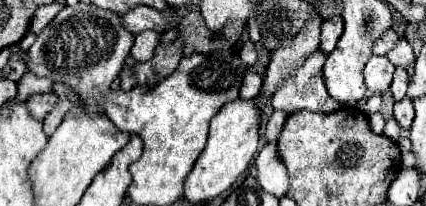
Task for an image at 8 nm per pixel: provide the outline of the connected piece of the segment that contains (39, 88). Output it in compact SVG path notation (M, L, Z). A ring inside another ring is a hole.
M26 72L22 78L20 78L20 82L18 82L18 96L16 96L16 102L24 102L24 100L28 100L32 94L36 94L36 92L50 92L52 90L52 80L48 80L48 78L40 78L40 76L36 76L36 74L32 74L32 72Z

